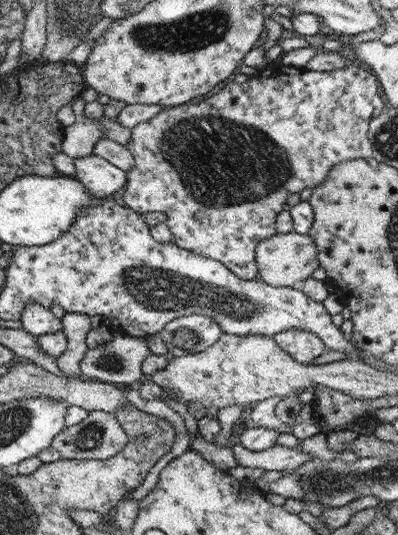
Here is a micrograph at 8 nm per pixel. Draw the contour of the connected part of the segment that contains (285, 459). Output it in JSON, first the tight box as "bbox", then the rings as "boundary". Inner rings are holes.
{"bbox":[232,444,314,471],"boundary":[[[236,444],[232,448],[237,466],[248,468],[263,468],[268,470],[293,471],[300,468],[302,464],[310,462],[314,456],[298,450],[297,447],[274,445],[262,452],[252,452],[244,448],[241,444]]]}

